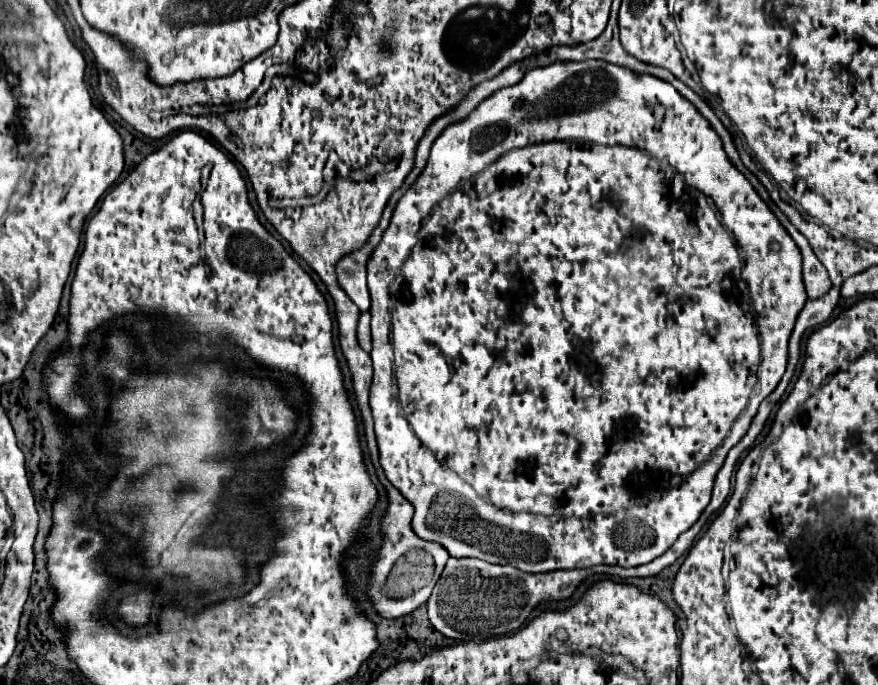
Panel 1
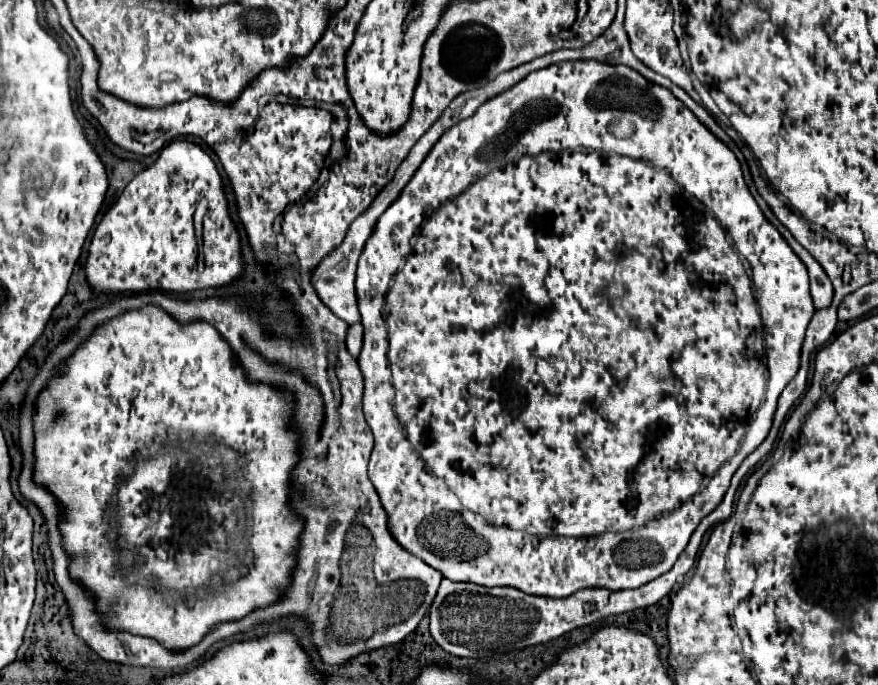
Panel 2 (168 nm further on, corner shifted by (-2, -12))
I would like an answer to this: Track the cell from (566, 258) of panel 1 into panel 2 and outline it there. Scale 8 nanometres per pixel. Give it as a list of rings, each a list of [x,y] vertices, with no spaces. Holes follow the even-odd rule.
[[[569,60],[569,62],[557,62],[557,64],[553,64],[553,66],[547,66],[547,68],[541,68],[541,70],[535,70],[535,72],[531,72],[531,74],[529,74],[529,76],[525,76],[525,78],[523,78],[523,80],[521,80],[521,82],[517,82],[517,84],[515,84],[515,86],[511,86],[511,88],[507,88],[507,90],[503,90],[503,92],[501,92],[501,94],[497,94],[497,96],[493,96],[493,98],[489,98],[489,100],[487,100],[487,102],[485,102],[485,104],[481,104],[481,106],[479,106],[479,110],[477,110],[477,112],[475,112],[475,114],[473,114],[473,116],[471,116],[471,118],[465,118],[465,120],[461,120],[461,122],[457,122],[457,124],[455,124],[455,126],[451,126],[451,128],[449,128],[449,130],[447,130],[447,132],[445,132],[445,134],[443,134],[443,136],[441,136],[441,138],[439,138],[439,142],[437,142],[437,144],[435,144],[435,148],[433,148],[433,150],[431,150],[431,152],[429,152],[429,154],[427,154],[427,158],[425,158],[425,160],[423,160],[423,162],[421,162],[421,166],[419,166],[419,168],[417,168],[417,172],[415,172],[415,174],[413,174],[413,178],[411,178],[411,180],[409,180],[409,182],[407,182],[407,186],[405,186],[405,188],[403,188],[403,192],[401,192],[401,194],[399,194],[399,198],[397,198],[397,200],[395,200],[395,202],[393,202],[393,204],[391,204],[391,206],[389,206],[389,208],[387,208],[387,210],[385,210],[385,212],[383,212],[383,214],[381,214],[381,218],[379,218],[379,220],[377,220],[377,224],[375,224],[375,228],[373,228],[373,234],[371,234],[371,236],[369,236],[369,240],[367,240],[367,242],[365,242],[365,248],[363,248],[363,252],[361,252],[361,256],[359,256],[359,264],[357,264],[357,278],[355,278],[355,292],[357,292],[357,306],[359,306],[359,314],[361,314],[361,324],[363,324],[363,348],[361,348],[361,352],[359,352],[359,356],[357,356],[357,362],[359,362],[359,370],[361,370],[361,374],[363,374],[363,382],[365,382],[365,392],[363,392],[363,414],[365,414],[365,420],[367,420],[367,424],[369,424],[369,428],[371,428],[371,432],[373,432],[373,436],[375,436],[375,448],[373,448],[373,454],[371,454],[371,460],[369,460],[369,480],[371,480],[371,482],[373,482],[373,486],[375,486],[375,490],[377,490],[377,494],[379,494],[379,498],[381,498],[381,504],[383,504],[383,508],[385,508],[385,512],[387,512],[387,518],[389,518],[389,532],[391,532],[391,536],[393,536],[393,538],[395,538],[395,540],[397,540],[397,544],[401,544],[401,546],[403,546],[403,548],[405,548],[405,550],[407,550],[407,552],[411,552],[411,554],[415,554],[415,556],[417,556],[417,558],[421,558],[421,560],[423,560],[423,562],[425,562],[425,564],[429,564],[429,566],[431,566],[431,568],[435,568],[435,570],[439,570],[439,572],[441,572],[441,574],[443,574],[443,578],[447,578],[447,580],[451,580],[451,582],[471,582],[471,584],[479,584],[479,586],[487,586],[487,588],[493,588],[493,586],[511,586],[511,588],[517,588],[517,590],[521,590],[521,592],[525,592],[525,594],[531,594],[531,596],[547,596],[547,598],[565,598],[565,596],[571,596],[571,594],[575,594],[575,592],[577,592],[577,590],[581,590],[581,588],[607,588],[607,590],[613,590],[613,592],[617,592],[617,590],[627,590],[627,588],[639,588],[639,586],[643,586],[643,584],[647,584],[647,582],[651,582],[651,580],[655,580],[655,578],[659,578],[659,576],[663,576],[663,574],[665,574],[665,572],[669,572],[669,570],[671,570],[671,568],[673,568],[673,564],[675,564],[675,560],[677,560],[677,556],[679,556],[679,554],[681,554],[681,552],[683,552],[683,550],[685,550],[685,546],[687,546],[687,542],[689,542],[689,538],[691,538],[691,534],[693,534],[693,530],[695,530],[695,528],[697,528],[697,526],[699,526],[699,522],[701,522],[701,520],[703,520],[703,518],[705,518],[705,516],[707,516],[707,514],[711,514],[711,512],[713,512],[713,510],[715,510],[715,508],[717,508],[717,506],[719,506],[719,502],[721,502],[721,500],[723,500],[723,496],[725,496],[725,492],[727,492],[727,488],[729,488],[729,480],[731,480],[731,476],[733,476],[733,472],[735,472],[735,470],[737,470],[737,468],[739,468],[739,464],[741,464],[741,460],[745,460],[745,456],[749,456],[749,452],[753,452],[753,448],[757,448],[757,446],[759,446],[759,444],[761,444],[761,440],[765,440],[765,436],[767,436],[767,434],[769,434],[769,428],[771,428],[771,424],[773,424],[773,416],[775,416],[775,408],[777,408],[777,398],[779,398],[779,394],[781,394],[781,392],[783,392],[783,388],[785,388],[785,384],[789,384],[789,380],[791,380],[791,378],[793,378],[793,376],[795,376],[795,374],[797,374],[797,368],[799,368],[799,356],[801,356],[801,346],[803,346],[803,338],[805,338],[805,330],[807,330],[807,326],[809,326],[809,320],[811,320],[811,316],[813,316],[813,312],[815,312],[815,308],[813,308],[813,302],[811,302],[811,294],[809,294],[809,278],[807,278],[807,268],[805,268],[805,264],[803,264],[803,262],[801,262],[801,260],[799,260],[799,258],[797,258],[797,254],[795,254],[795,252],[793,252],[793,250],[791,250],[791,248],[789,248],[789,244],[787,244],[787,242],[785,242],[785,240],[783,240],[783,236],[781,236],[781,234],[779,234],[779,232],[777,232],[777,228],[775,228],[775,226],[773,226],[773,224],[771,224],[771,222],[769,222],[769,220],[767,220],[767,218],[765,218],[765,216],[763,216],[763,212],[761,212],[761,208],[759,208],[759,206],[757,206],[757,202],[755,202],[755,198],[753,198],[753,196],[751,196],[751,192],[749,192],[749,188],[747,188],[747,184],[745,184],[745,180],[743,180],[743,172],[741,172],[741,164],[739,164],[739,160],[737,160],[737,156],[735,156],[735,154],[733,154],[733,152],[731,152],[731,150],[729,150],[729,148],[727,148],[727,146],[725,146],[725,144],[723,144],[723,142],[721,142],[721,140],[717,140],[717,136],[713,136],[713,134],[711,134],[711,132],[709,132],[709,130],[707,130],[707,128],[705,128],[705,126],[703,126],[703,124],[701,124],[701,122],[699,122],[699,120],[697,120],[697,116],[695,116],[695,114],[693,114],[693,112],[691,112],[691,110],[689,110],[689,108],[685,108],[685,106],[683,106],[683,102],[679,102],[679,100],[677,100],[677,98],[675,98],[675,96],[673,96],[673,94],[671,94],[671,92],[669,92],[669,90],[667,90],[667,88],[663,88],[663,86],[657,86],[657,84],[651,84],[651,82],[647,82],[647,80],[645,80],[645,78],[643,78],[643,76],[641,76],[641,74],[639,74],[639,72],[635,72],[635,70],[633,70],[633,68],[629,68],[629,66],[623,66],[623,64],[619,64],[619,66],[613,66],[613,64],[603,64],[603,62],[599,62],[599,60]],[[565,148],[591,148],[591,150],[597,150],[597,152],[585,152],[585,150],[583,150],[583,152],[581,152],[581,150],[573,150],[573,152],[559,152],[559,150],[565,150]],[[545,150],[551,150],[551,152],[545,152]],[[537,152],[539,152],[539,154],[537,154]],[[603,152],[609,152],[609,154],[603,154]],[[533,154],[537,154],[537,156],[533,156]],[[613,154],[623,154],[623,156],[613,156]],[[519,156],[521,156],[521,158],[519,158]],[[629,156],[631,156],[631,158],[629,158]],[[515,158],[519,158],[519,160],[515,160]],[[633,158],[639,158],[639,160],[633,160]],[[647,158],[649,158],[649,160],[647,160]],[[509,160],[513,160],[513,162],[509,162]],[[505,162],[509,162],[509,164],[505,164]],[[501,164],[503,164],[503,166],[501,166]],[[499,166],[501,166],[501,168],[499,168]],[[655,166],[657,166],[657,168],[655,168]],[[493,168],[495,168],[495,170],[493,170]],[[491,170],[493,170],[493,172],[491,172]],[[661,170],[667,170],[667,172],[661,172]],[[485,172],[487,172],[487,174],[485,174]],[[669,174],[671,174],[671,176],[669,176]],[[477,178],[479,178],[479,180],[477,180]],[[473,180],[475,180],[475,182],[473,182]],[[675,180],[677,180],[677,182],[675,182]],[[469,184],[471,184],[471,186],[469,186]],[[467,186],[469,186],[469,188],[467,188]],[[681,186],[683,186],[683,188],[685,188],[685,190],[687,190],[687,192],[685,192],[685,190],[683,190],[683,188],[681,188]],[[457,192],[461,192],[461,194],[459,194],[459,196],[457,196]],[[689,192],[691,192],[691,194],[693,194],[693,196],[689,196]],[[449,196],[455,196],[455,198],[451,198],[451,200],[449,200]],[[445,200],[447,200],[447,202],[445,202]],[[557,200],[559,200],[559,202],[557,202]],[[699,200],[701,200],[701,202],[703,202],[703,204],[701,204],[701,202],[699,202]],[[443,202],[445,202],[445,204],[443,204]],[[439,206],[441,206],[441,208],[439,208]],[[705,206],[709,206],[709,208],[711,208],[711,210],[713,210],[713,212],[709,212],[709,208],[705,208]],[[435,210],[437,210],[437,212],[435,212]],[[429,214],[433,214],[433,216],[429,216]],[[713,214],[715,214],[715,216],[713,216]],[[427,216],[429,216],[429,218],[427,218]],[[421,222],[423,222],[423,224],[421,224]],[[719,222],[721,222],[721,226],[723,226],[723,228],[721,228],[721,226],[719,226]],[[419,224],[421,224],[421,228],[419,228]],[[417,228],[419,228],[419,230],[417,230]],[[725,230],[727,230],[727,232],[729,232],[729,234],[727,234],[727,232],[725,232]],[[415,232],[417,232],[417,236],[415,236]],[[413,236],[415,236],[415,244],[413,244],[413,252],[411,252],[411,238],[413,238]],[[729,236],[731,236],[731,238],[733,238],[733,242],[735,242],[735,244],[731,244],[731,240],[729,240]],[[733,246],[735,246],[735,248],[737,248],[737,250],[735,250],[735,248],[733,248]],[[409,252],[411,252],[411,254],[409,254]],[[737,252],[739,252],[739,254],[743,254],[743,256],[745,256],[745,258],[747,258],[747,262],[749,262],[749,264],[751,264],[751,270],[753,270],[753,284],[755,284],[755,296],[753,296],[753,290],[751,290],[751,280],[749,280],[749,276],[747,276],[747,272],[745,272],[745,268],[743,268],[743,264],[741,264],[741,260],[739,260],[739,254],[737,254]],[[405,256],[407,256],[407,260],[405,260]],[[401,264],[405,264],[405,266],[403,266],[403,268],[401,268]],[[397,268],[401,268],[401,270],[399,270],[399,272],[397,272]],[[393,272],[397,272],[397,274],[395,274],[395,276],[393,276]],[[391,278],[393,278],[393,284],[391,284]],[[389,284],[391,284],[391,288],[389,288]],[[386,292],[387,292],[387,296],[386,296]],[[755,298],[757,298],[757,302],[755,302]],[[386,300],[387,300],[387,302],[385,302],[385,301],[386,301]],[[383,306],[384,306],[384,307],[383,307]],[[757,306],[759,306],[759,310],[757,310]],[[677,308],[681,308],[681,318],[679,318],[679,312],[677,312]],[[383,313],[384,313],[384,316],[383,316]],[[759,314],[761,314],[761,316],[759,316]],[[761,318],[763,318],[763,322],[761,322]],[[679,320],[681,320],[681,326],[679,326]],[[679,330],[681,330],[681,332],[679,332]],[[763,330],[765,330],[765,356],[763,356]],[[387,334],[389,334],[389,336],[387,336]],[[388,340],[389,340],[389,354],[387,354],[387,352],[388,352]],[[757,354],[759,354],[759,356],[757,356]],[[386,355],[387,355],[387,356],[386,356]],[[387,358],[389,358],[389,365],[388,365],[388,359],[387,359]],[[665,358],[667,358],[667,360],[665,360]],[[765,358],[767,358],[767,368],[765,368]],[[503,380],[505,380],[505,384],[503,384]],[[673,402],[675,402],[675,404],[673,404]],[[651,420],[653,420],[653,422],[651,422]],[[661,424],[663,424],[663,426],[661,426]],[[405,436],[407,436],[407,438],[409,438],[409,442],[407,442],[407,440],[405,440]],[[743,436],[745,436],[745,440],[743,440],[743,442],[741,442],[741,438],[743,438]],[[410,442],[411,442],[411,444],[413,444],[413,446],[411,446],[411,444],[410,444]],[[739,442],[741,442],[741,450],[739,450],[739,452],[737,452],[737,448],[739,448]],[[413,448],[415,448],[415,450],[417,450],[417,452],[419,452],[419,456],[421,456],[421,458],[423,458],[423,460],[425,460],[425,464],[427,464],[427,468],[429,468],[429,470],[431,470],[431,472],[433,472],[433,474],[435,474],[435,476],[431,476],[431,474],[429,474],[429,472],[427,472],[427,470],[425,470],[425,464],[421,464],[421,458],[419,458],[419,456],[417,456],[417,452],[413,452]],[[735,452],[737,452],[737,454],[735,454]],[[733,454],[735,454],[735,456],[733,456]],[[731,456],[733,456],[733,458],[731,458]],[[729,458],[731,458],[731,460],[729,460]],[[727,460],[729,460],[729,462],[727,462]],[[409,470],[411,470],[411,472],[409,472]],[[413,472],[415,472],[415,474],[413,474]],[[715,472],[717,472],[717,474],[715,474]],[[713,474],[715,474],[715,476],[713,476]],[[711,476],[713,476],[713,478],[711,478]],[[437,478],[441,478],[441,480],[443,480],[443,482],[441,482],[441,480],[437,480]],[[707,478],[711,478],[711,480],[709,480],[709,482],[707,482],[707,486],[703,486],[703,488],[701,488],[701,484],[703,484],[703,482],[705,482],[705,480],[707,480]],[[445,484],[447,484],[447,488],[445,488]],[[699,488],[701,488],[701,492],[697,492],[697,490],[699,490]],[[449,490],[451,490],[451,492],[449,492]],[[695,492],[697,492],[697,496],[693,496],[693,494],[695,494]],[[453,494],[455,494],[455,496],[453,496]],[[691,496],[693,496],[693,498],[691,498]],[[457,498],[459,498],[459,500],[461,500],[461,502],[459,502],[459,500],[457,500]],[[689,498],[691,498],[691,502],[685,502],[685,500],[689,500]],[[683,502],[685,502],[685,504],[683,504]],[[681,504],[683,504],[683,506],[681,506]],[[679,506],[681,506],[681,508],[679,508]],[[467,508],[469,508],[469,510],[467,510]],[[675,508],[677,508],[677,510],[675,510]],[[471,510],[473,510],[473,512],[471,512]],[[671,510],[673,510],[673,512],[671,512]],[[475,512],[477,512],[477,514],[479,514],[479,516],[477,516],[477,514],[475,514]],[[663,512],[667,512],[667,514],[663,514]],[[661,514],[663,514],[663,516],[661,516]],[[481,516],[483,516],[483,518],[485,518],[485,520],[487,520],[487,522],[485,522],[485,520],[481,520]],[[657,516],[659,516],[659,518],[657,518]],[[651,518],[657,518],[657,520],[651,520]],[[649,520],[651,520],[651,522],[649,522]],[[647,522],[649,522],[649,524],[647,524]],[[493,524],[495,524],[495,526],[509,526],[509,528],[495,528],[495,526],[493,526]],[[643,524],[647,524],[647,526],[643,526]],[[637,526],[643,526],[643,528],[637,528]],[[511,528],[513,528],[513,530],[511,530]],[[631,528],[635,528],[635,530],[631,530]],[[517,530],[521,530],[521,532],[517,532]],[[625,530],[629,530],[629,532],[625,532]],[[525,532],[527,532],[527,534],[525,534]],[[603,532],[619,532],[619,534],[603,534]],[[529,534],[533,534],[533,536],[529,536]],[[597,534],[601,534],[601,536],[597,536]],[[535,536],[557,536],[557,538],[535,538]],[[559,536],[561,536],[561,538],[559,538]],[[565,536],[569,536],[569,538],[577,538],[577,540],[565,540]],[[581,536],[589,536],[589,538],[581,538]]]

